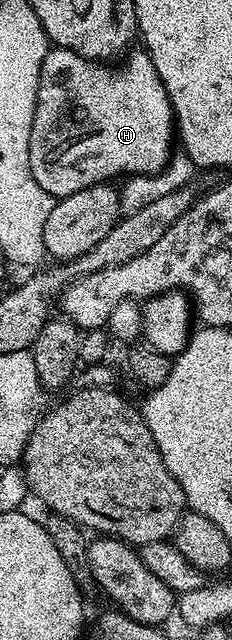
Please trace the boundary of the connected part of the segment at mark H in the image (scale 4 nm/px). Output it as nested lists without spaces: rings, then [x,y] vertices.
[[[49,47],[46,58],[42,62],[34,122],[30,130],[30,170],[34,174],[34,182],[38,182],[38,186],[42,186],[42,190],[46,190],[46,194],[50,194],[53,198],[63,198],[70,194],[78,194],[78,190],[86,190],[95,184],[115,181],[115,176],[120,176],[119,178],[148,176],[152,172],[161,172],[163,168],[168,167],[168,159],[174,155],[175,132],[176,121],[172,114],[172,103],[166,94],[166,86],[162,86],[162,78],[158,78],[158,70],[154,70],[154,62],[148,52],[143,50],[129,51],[119,63],[115,66],[109,66],[104,62],[87,60],[85,56],[78,55],[74,50]]]

